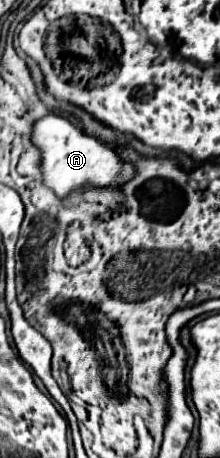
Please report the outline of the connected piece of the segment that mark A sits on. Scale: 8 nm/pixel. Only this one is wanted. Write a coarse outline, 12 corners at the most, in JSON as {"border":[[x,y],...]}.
{"border":[[69,120],[33,124],[43,180],[59,198],[121,186],[133,168]]}

